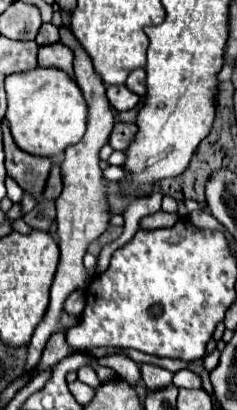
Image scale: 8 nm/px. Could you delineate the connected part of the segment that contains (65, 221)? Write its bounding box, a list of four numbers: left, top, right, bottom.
[25,27,115,373]

